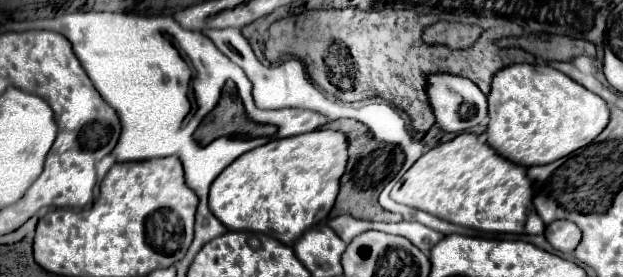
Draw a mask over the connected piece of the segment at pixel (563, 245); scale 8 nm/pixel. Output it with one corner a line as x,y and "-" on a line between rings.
555,220
545,226
545,238
555,250
573,252
581,242
581,230
569,220

